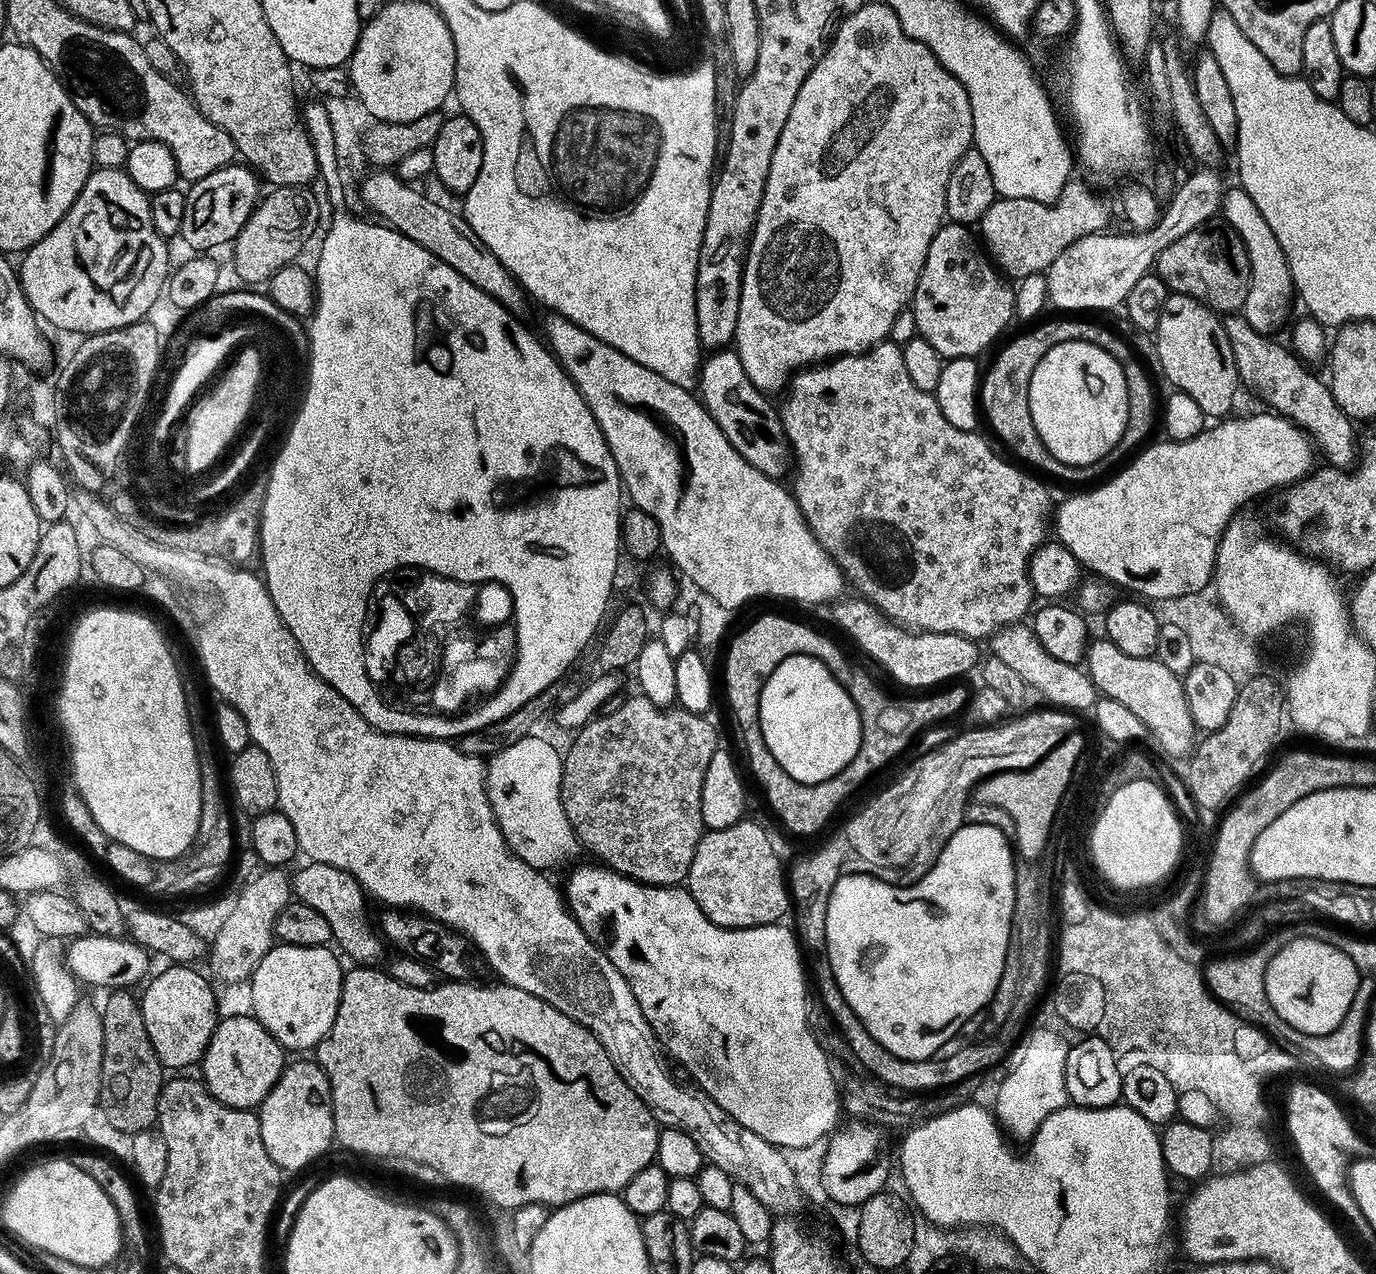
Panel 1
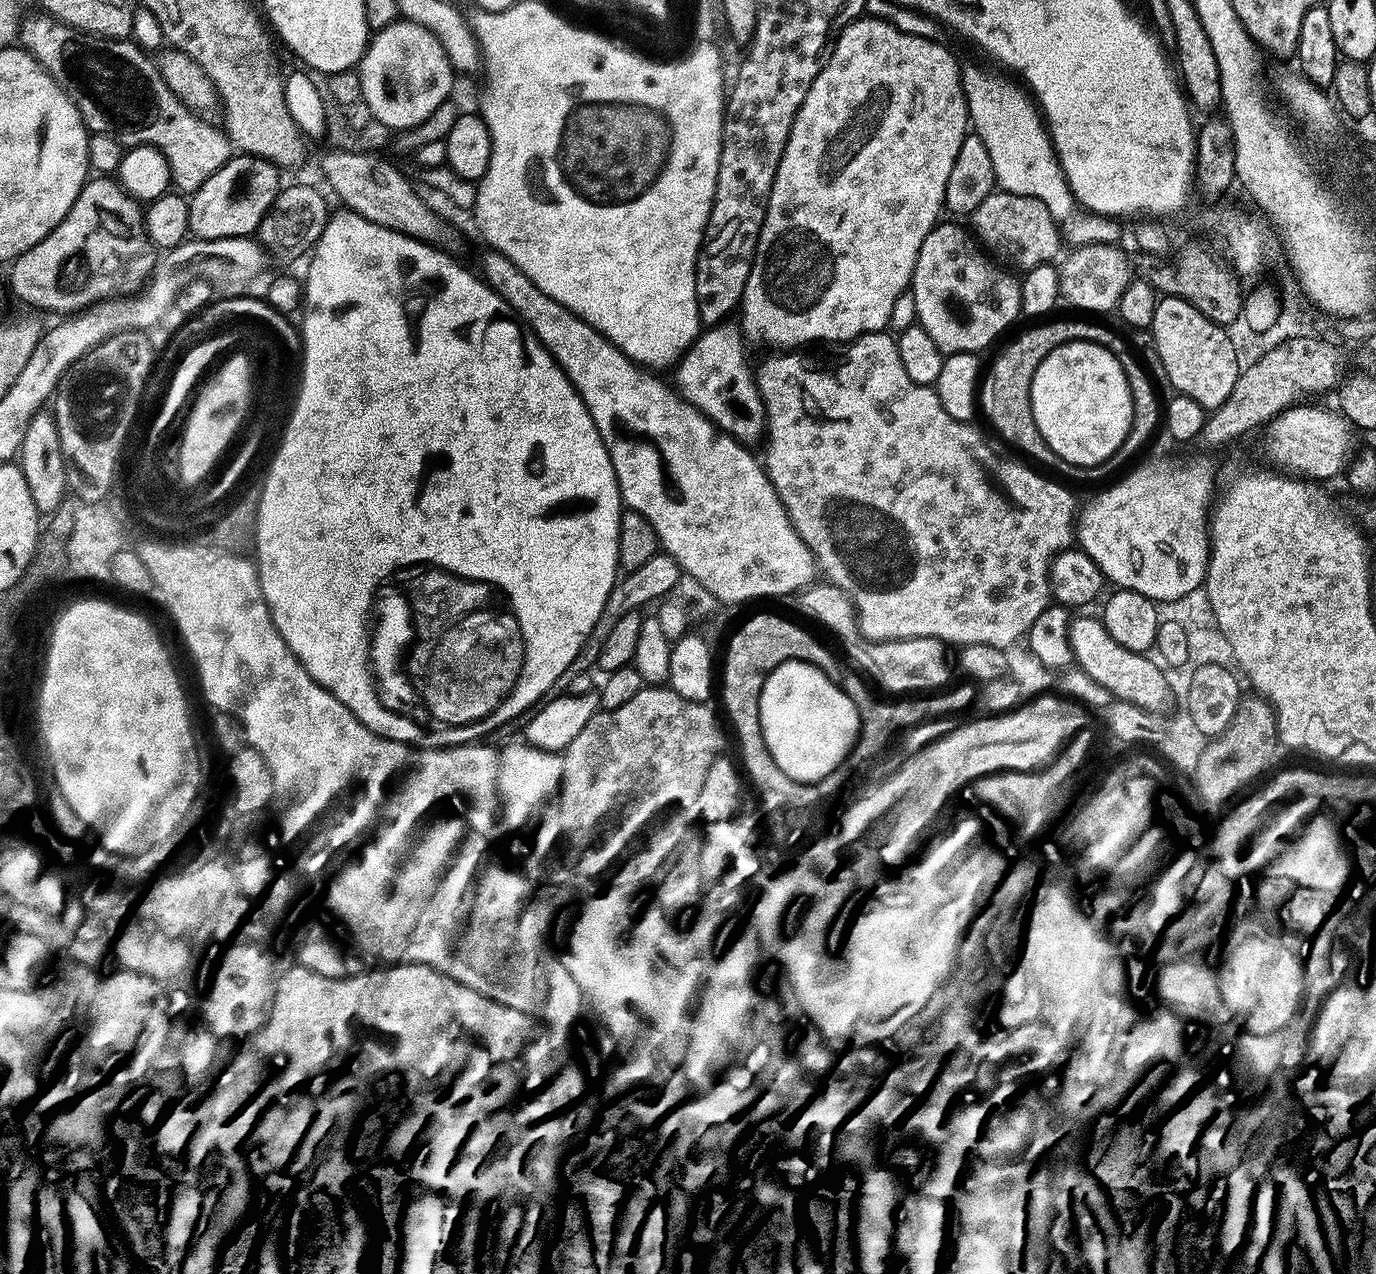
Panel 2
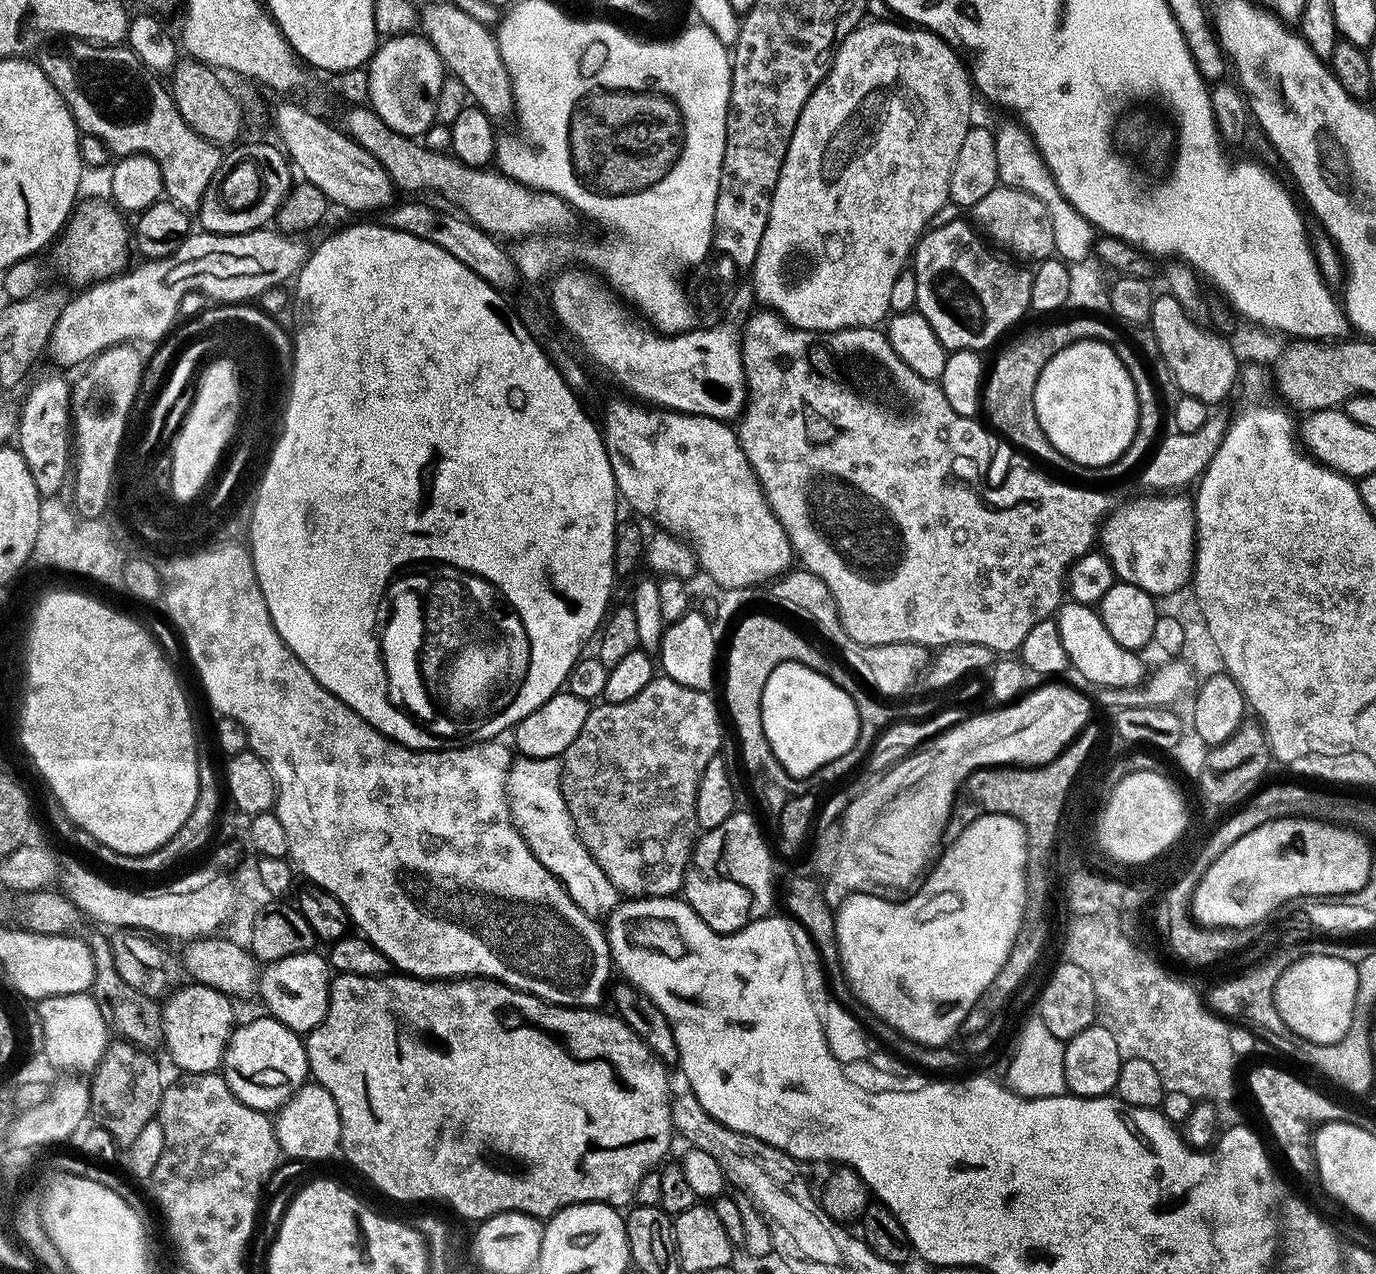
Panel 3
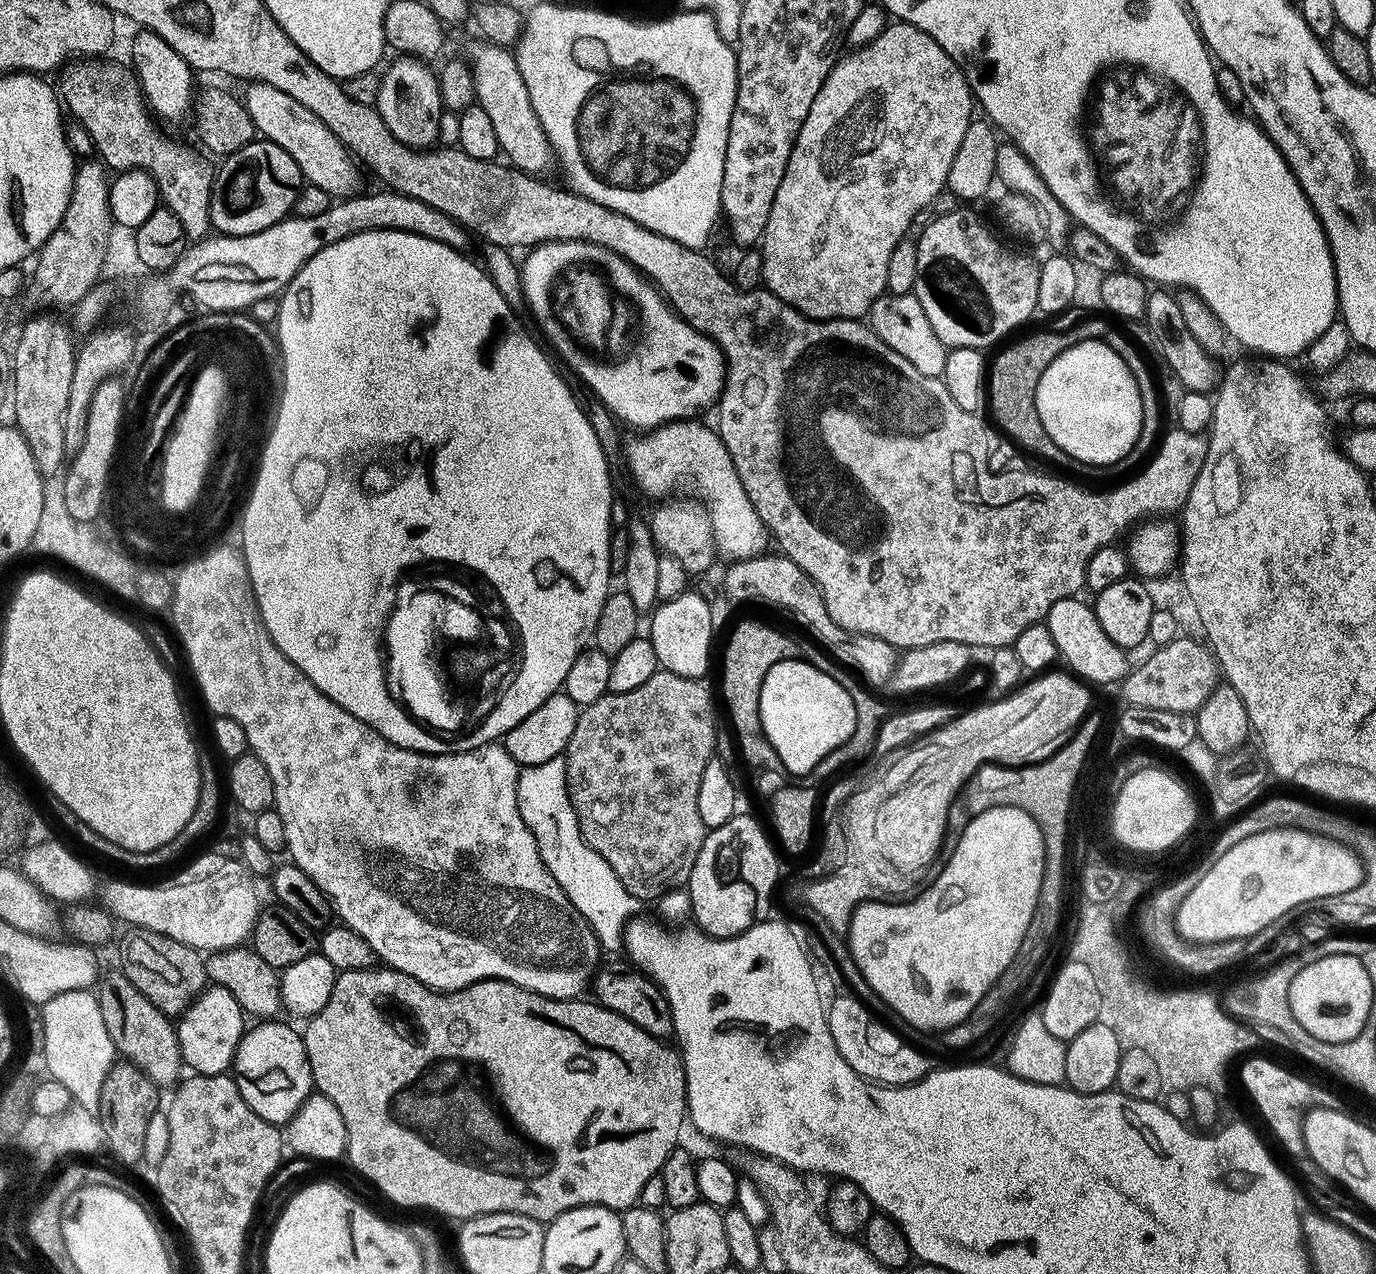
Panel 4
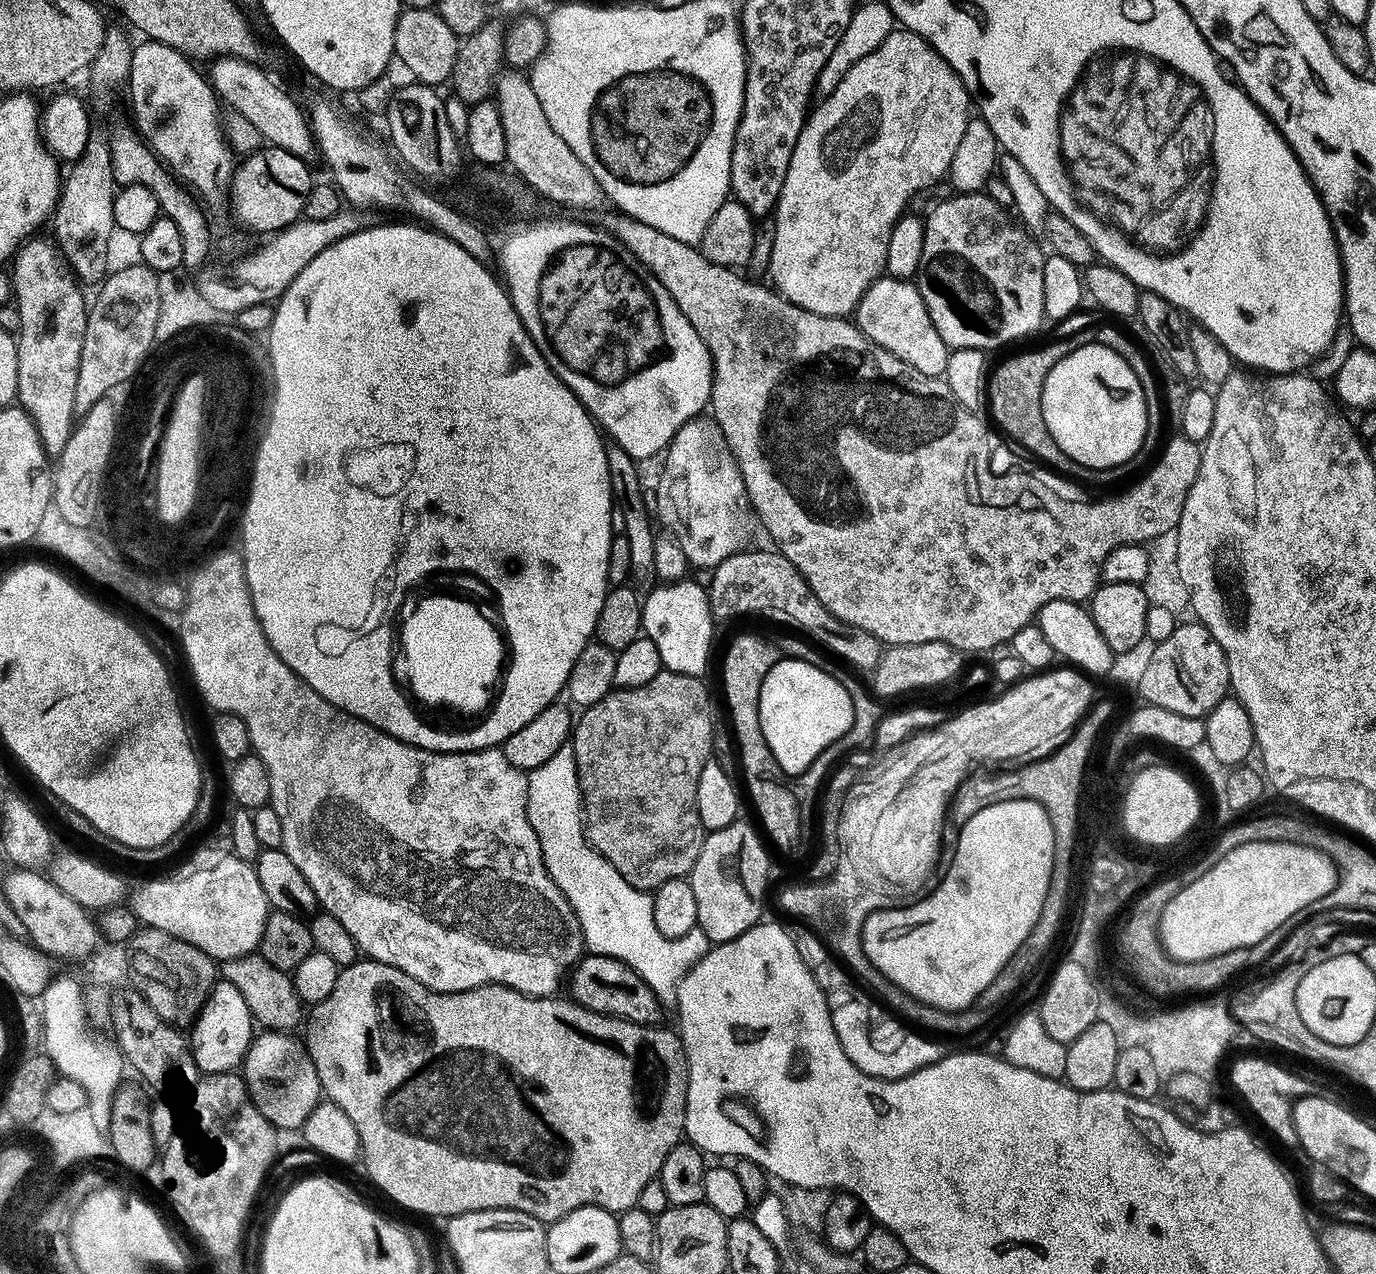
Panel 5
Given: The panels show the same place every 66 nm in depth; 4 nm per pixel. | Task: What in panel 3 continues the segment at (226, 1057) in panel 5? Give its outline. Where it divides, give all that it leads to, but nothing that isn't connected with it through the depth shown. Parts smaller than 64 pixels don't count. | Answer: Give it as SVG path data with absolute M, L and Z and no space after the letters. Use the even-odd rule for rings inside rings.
M185 983L163 1001L164 1040L168 1056L184 1074L216 1072L224 1063L224 1051L232 1037L233 1001L205 984Z

